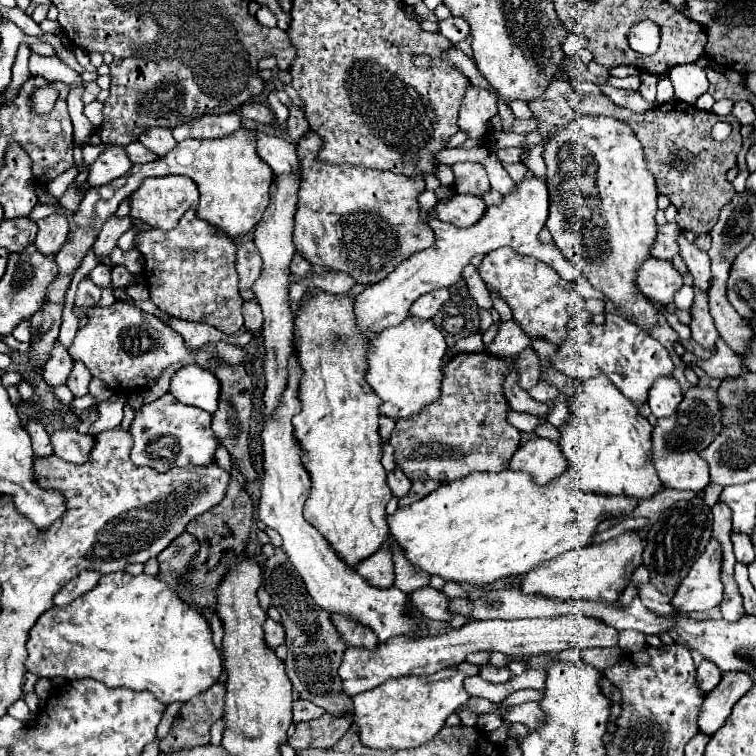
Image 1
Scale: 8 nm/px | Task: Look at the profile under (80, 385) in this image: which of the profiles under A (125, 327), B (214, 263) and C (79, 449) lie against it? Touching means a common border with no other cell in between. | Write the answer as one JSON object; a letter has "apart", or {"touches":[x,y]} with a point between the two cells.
{"A":{"touches":[84,365]},"B":"apart","C":"apart"}

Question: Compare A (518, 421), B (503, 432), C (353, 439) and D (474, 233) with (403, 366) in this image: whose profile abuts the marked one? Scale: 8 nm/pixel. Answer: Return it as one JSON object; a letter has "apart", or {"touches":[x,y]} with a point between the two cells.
{"A":"apart","B":{"touches":[430,404]},"C":{"touches":[366,376]},"D":{"touches":[394,325]}}

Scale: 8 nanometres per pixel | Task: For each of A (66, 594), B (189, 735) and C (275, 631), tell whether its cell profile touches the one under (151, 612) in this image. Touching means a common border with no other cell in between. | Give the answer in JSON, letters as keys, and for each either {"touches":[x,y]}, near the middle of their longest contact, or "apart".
{"A":{"touches":[79,595]},"B":{"touches":[202,692]},"C":"apart"}

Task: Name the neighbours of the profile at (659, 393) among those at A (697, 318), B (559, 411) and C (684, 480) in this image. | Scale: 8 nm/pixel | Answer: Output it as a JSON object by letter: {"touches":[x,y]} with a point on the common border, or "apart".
{"A":"apart","B":"apart","C":{"touches":[676,408]}}

